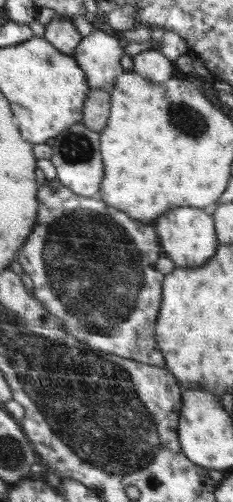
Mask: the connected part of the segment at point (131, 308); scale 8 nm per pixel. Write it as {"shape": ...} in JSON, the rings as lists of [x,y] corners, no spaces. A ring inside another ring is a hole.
{"shape":[[[42,179],[41,186],[41,223],[37,224],[37,231],[32,231],[33,235],[29,234],[24,246],[21,247],[21,255],[17,255],[19,265],[33,282],[34,295],[36,299],[41,301],[53,315],[60,320],[62,325],[65,325],[64,331],[71,333],[78,340],[89,344],[92,348],[103,350],[105,353],[115,354],[125,359],[137,360],[141,363],[148,363],[155,367],[163,367],[163,354],[158,350],[156,342],[155,323],[157,323],[157,314],[160,310],[162,301],[162,287],[164,281],[164,273],[161,273],[156,268],[156,263],[161,255],[161,247],[157,243],[157,233],[152,226],[141,224],[133,219],[127,212],[121,211],[116,207],[109,206],[104,200],[98,197],[89,197],[85,195],[77,195],[72,189],[63,186],[57,186],[54,190],[50,185]]]}

